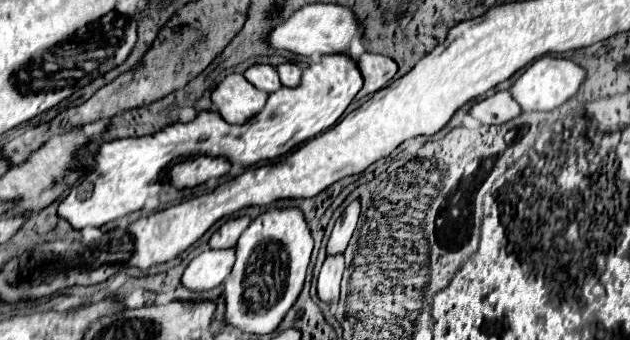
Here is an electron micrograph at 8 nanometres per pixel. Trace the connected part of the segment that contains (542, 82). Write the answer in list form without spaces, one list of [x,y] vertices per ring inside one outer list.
[[[545,55],[545,57],[539,57],[537,61],[533,61],[515,79],[515,83],[511,85],[509,91],[523,111],[553,111],[555,107],[563,105],[567,99],[571,99],[577,93],[583,79],[585,79],[585,71],[579,65],[575,65],[571,59]]]

